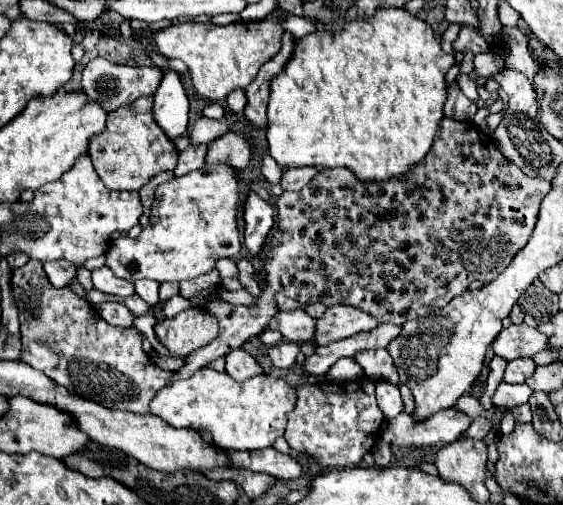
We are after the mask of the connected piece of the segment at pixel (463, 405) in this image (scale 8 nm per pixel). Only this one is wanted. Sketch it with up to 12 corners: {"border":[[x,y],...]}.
{"border":[[462,395],[454,405],[456,411],[476,419],[480,415],[496,421],[494,409],[484,411],[472,395]]}

